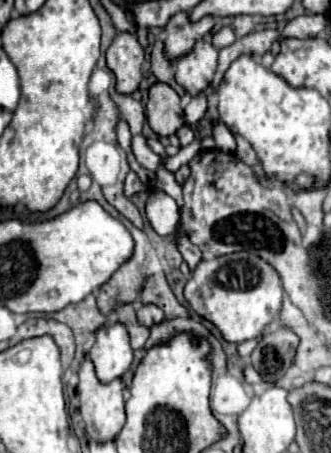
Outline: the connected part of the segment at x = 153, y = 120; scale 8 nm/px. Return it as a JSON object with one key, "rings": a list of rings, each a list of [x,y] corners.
{"rings":[[[155,82],[149,88],[149,100],[145,108],[147,122],[159,136],[173,136],[185,124],[177,92],[163,82]]]}

